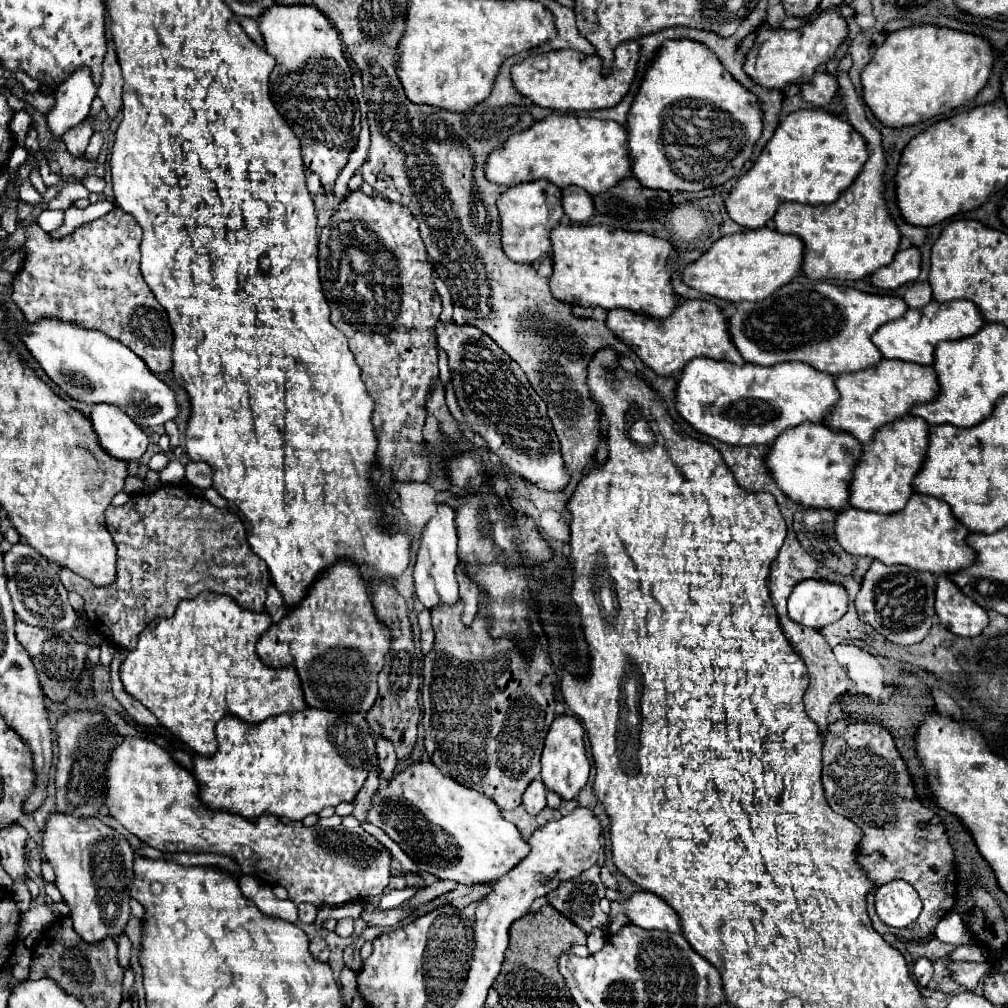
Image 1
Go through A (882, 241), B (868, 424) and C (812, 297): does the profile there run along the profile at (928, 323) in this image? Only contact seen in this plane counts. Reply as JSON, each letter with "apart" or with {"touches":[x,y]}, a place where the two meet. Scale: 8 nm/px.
{"A":"apart","B":{"touches":[906,361]},"C":{"touches":[881,326]}}

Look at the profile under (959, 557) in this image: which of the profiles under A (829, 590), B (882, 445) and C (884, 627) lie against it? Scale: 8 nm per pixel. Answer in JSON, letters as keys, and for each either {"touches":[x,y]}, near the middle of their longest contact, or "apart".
{"A":"apart","B":{"touches":[881,512]},"C":{"touches":[906,566]}}

